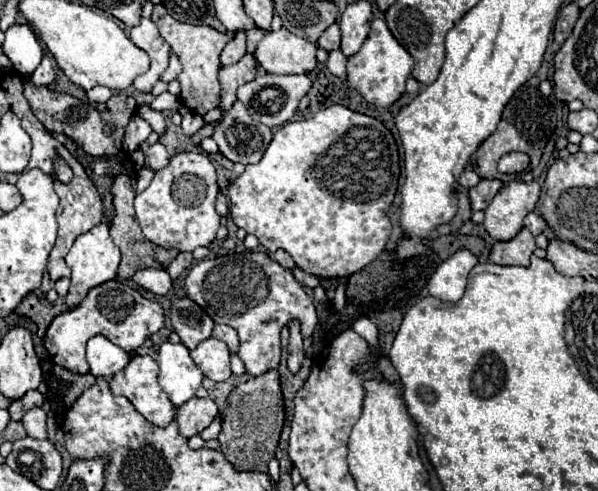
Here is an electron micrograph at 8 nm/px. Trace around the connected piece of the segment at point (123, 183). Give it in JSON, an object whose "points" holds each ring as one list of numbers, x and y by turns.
{"points":[[118,175,110,189,112,201,114,201,114,217,110,221,110,235,122,251,122,261,120,261,120,269,118,269,118,277,122,277,122,279,130,279,138,269,146,269,146,267,166,269,170,265,170,261,180,253,176,249,162,249,144,237,144,233,140,231,140,225,134,217,134,207,132,207,134,189,136,189,136,181,128,175]]}

